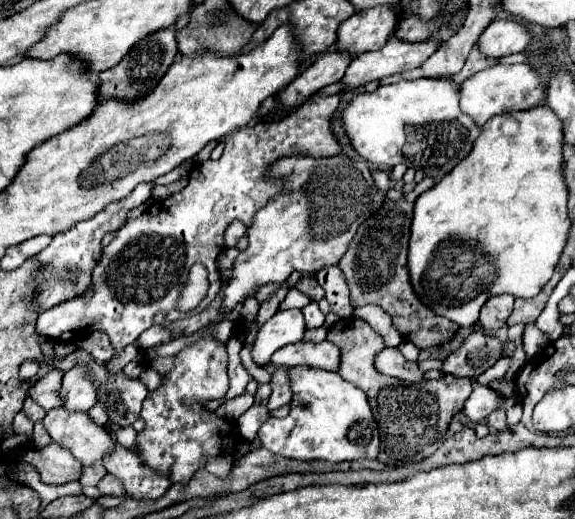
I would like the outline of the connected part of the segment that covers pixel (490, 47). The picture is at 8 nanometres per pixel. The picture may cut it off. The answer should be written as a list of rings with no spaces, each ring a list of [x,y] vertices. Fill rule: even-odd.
[[[501,19],[501,21],[493,21],[479,37],[479,41],[481,41],[481,51],[485,55],[503,57],[525,51],[531,41],[531,33],[519,21]]]

